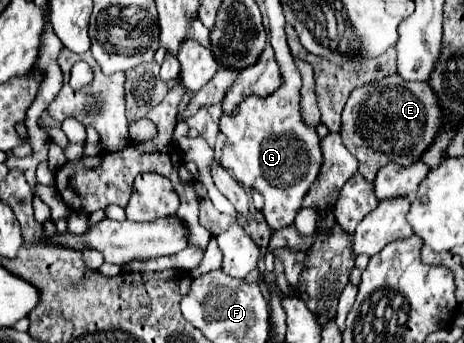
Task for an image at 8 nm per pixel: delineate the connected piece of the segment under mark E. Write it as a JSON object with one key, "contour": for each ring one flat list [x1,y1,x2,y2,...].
{"contour":[[399,73,379,79,375,83,365,83,363,87,357,87,357,91,351,91,345,109,343,109,343,123,341,123,341,139,345,147,359,159,359,173,373,181,377,171,395,161,395,163,413,163,415,159,421,159,423,151,431,147,431,143,437,139,441,125,443,125,443,107,439,107,435,91,431,91,429,83,417,83,417,81,405,81]]}

